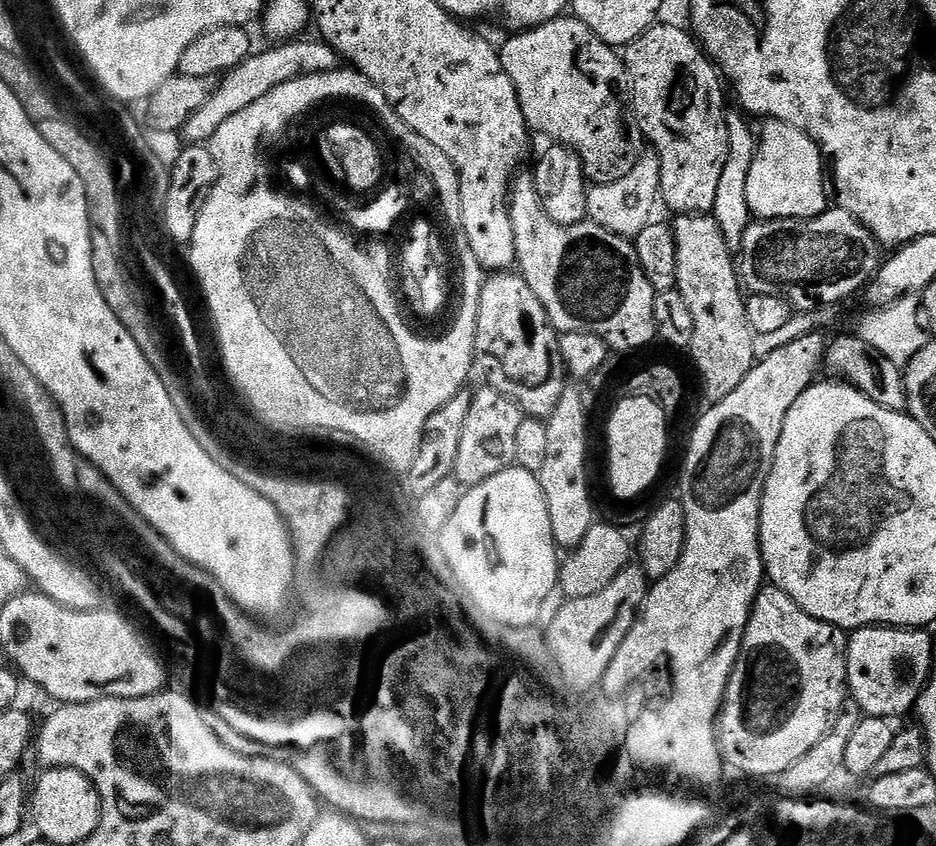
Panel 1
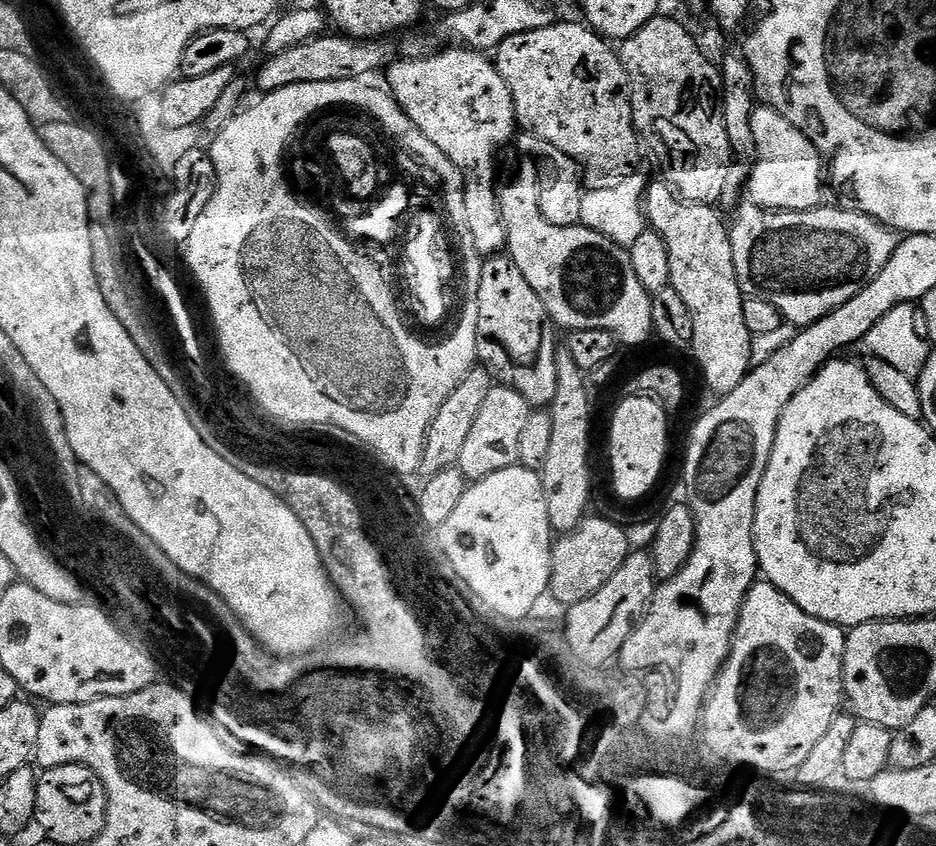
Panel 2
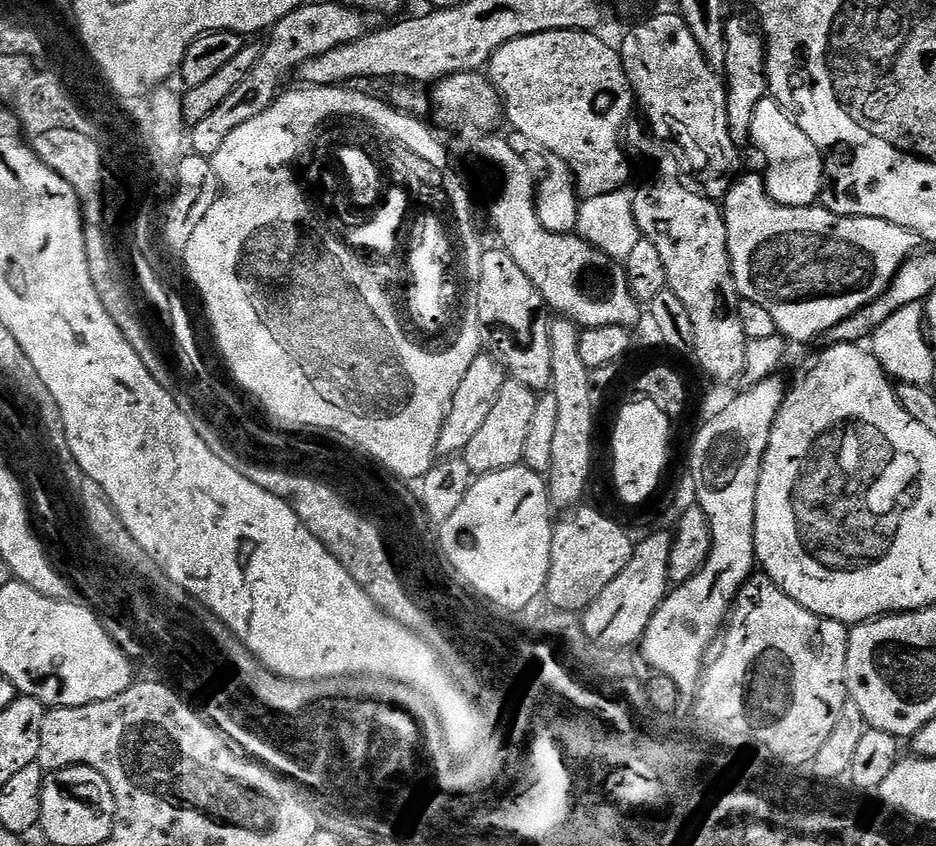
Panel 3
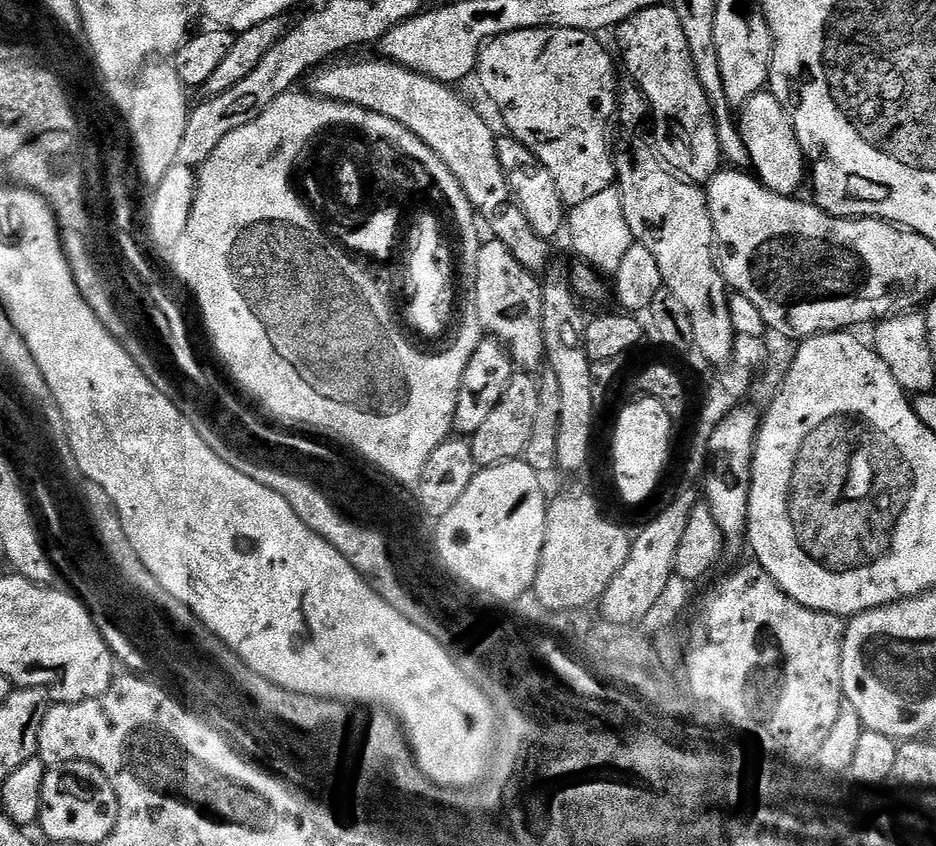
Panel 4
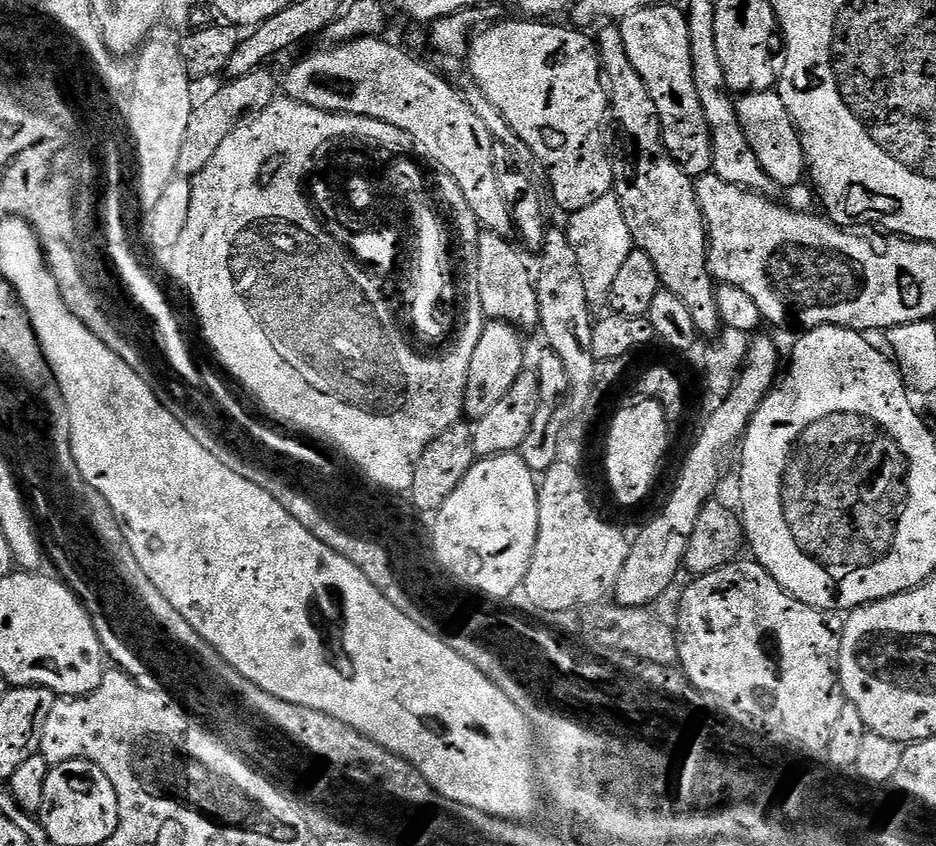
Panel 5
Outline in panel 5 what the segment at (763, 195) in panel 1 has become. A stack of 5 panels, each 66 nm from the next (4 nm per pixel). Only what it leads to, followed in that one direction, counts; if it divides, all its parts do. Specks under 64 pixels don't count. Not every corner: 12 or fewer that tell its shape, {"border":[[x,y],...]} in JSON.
{"border":[[779,91],[736,100],[742,130],[781,188],[806,176]]}

